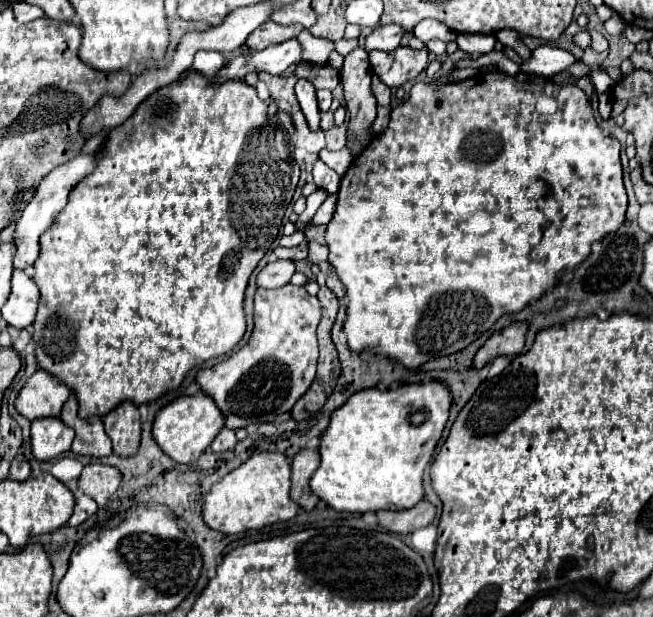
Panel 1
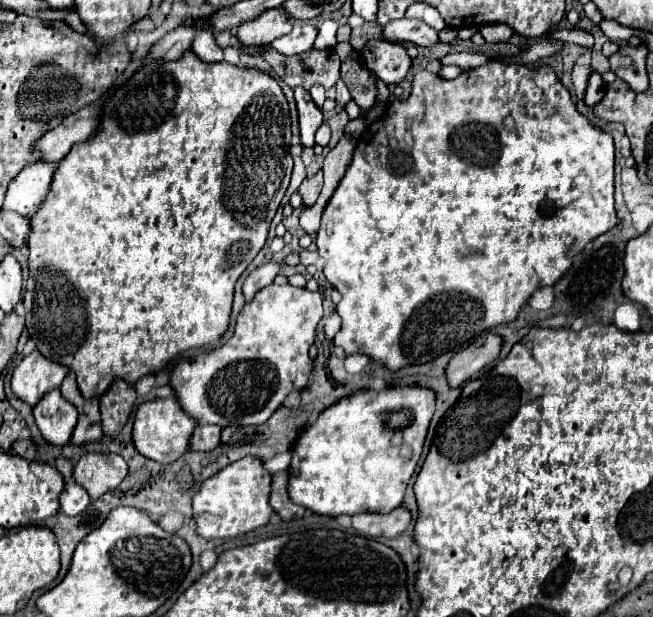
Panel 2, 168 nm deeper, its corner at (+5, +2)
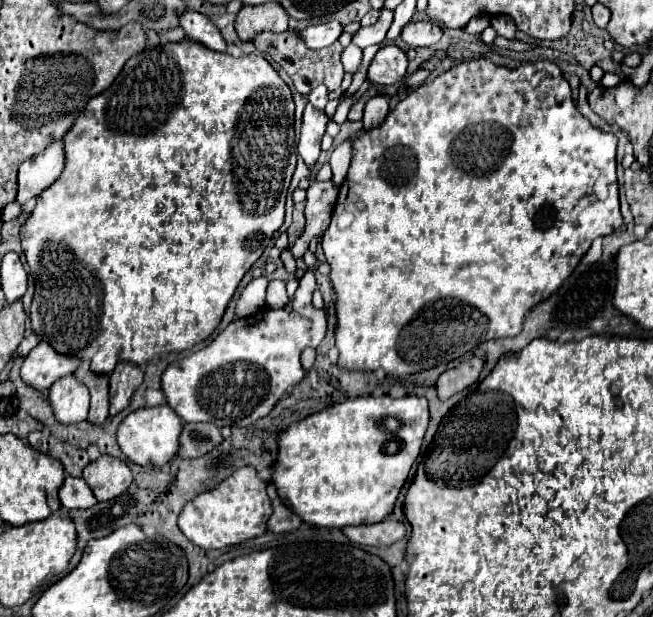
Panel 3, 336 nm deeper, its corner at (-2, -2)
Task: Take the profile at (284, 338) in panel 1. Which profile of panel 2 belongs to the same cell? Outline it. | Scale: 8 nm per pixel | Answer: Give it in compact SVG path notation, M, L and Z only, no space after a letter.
M270 284L254 296L250 304L246 304L238 318L232 338L228 346L216 346L212 350L204 350L188 360L180 360L170 372L170 386L180 406L190 412L194 420L200 424L216 424L216 426L250 426L264 424L276 408L284 402L284 398L292 390L302 390L312 372L312 360L308 356L308 348L314 344L316 326L322 318L322 296L318 292L308 292L306 288L294 286L276 286Z

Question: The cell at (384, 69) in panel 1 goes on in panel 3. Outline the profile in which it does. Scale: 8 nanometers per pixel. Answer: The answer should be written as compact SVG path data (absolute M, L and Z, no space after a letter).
M385 44L377 50L375 58L371 60L367 76L369 80L381 86L391 86L401 82L405 78L405 72L407 72L405 52L395 44Z

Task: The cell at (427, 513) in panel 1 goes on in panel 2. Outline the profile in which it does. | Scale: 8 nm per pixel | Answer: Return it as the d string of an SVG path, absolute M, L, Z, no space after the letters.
M398 506L390 514L372 514L372 512L354 514L352 516L352 528L360 536L396 538L408 528L410 520L412 520L410 512L404 506Z

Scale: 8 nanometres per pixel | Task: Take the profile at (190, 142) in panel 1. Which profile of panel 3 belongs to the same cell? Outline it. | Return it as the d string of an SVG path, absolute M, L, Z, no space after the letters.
M183 40L161 44L133 56L117 80L101 96L89 100L87 110L91 112L91 118L81 114L65 134L65 168L61 176L37 196L37 206L21 228L21 244L35 280L35 296L29 316L33 330L59 354L89 360L95 374L107 376L117 362L133 362L135 366L141 366L157 356L193 348L207 340L221 324L225 308L239 282L283 224L285 198L297 164L293 132L295 104L289 86L263 56L249 54L235 58L231 54L207 50L203 44Z

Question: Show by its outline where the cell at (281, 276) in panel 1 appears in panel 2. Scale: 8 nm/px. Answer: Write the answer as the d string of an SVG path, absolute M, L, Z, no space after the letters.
M268 262L268 264L262 264L262 266L254 268L254 270L248 274L248 278L246 278L244 286L242 286L242 292L244 292L246 302L250 302L252 296L254 296L258 290L262 290L262 288L268 286L268 284L272 284L274 278L278 276L278 270L280 270L280 264L274 264L274 262Z

